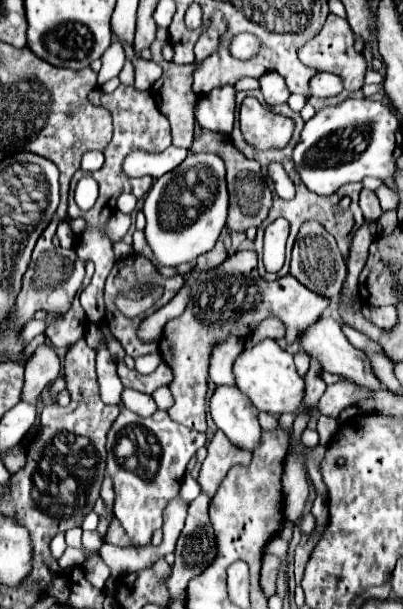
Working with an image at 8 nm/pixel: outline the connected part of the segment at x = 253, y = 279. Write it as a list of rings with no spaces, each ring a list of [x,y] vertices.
[[[238,251],[218,267],[202,271],[196,277],[196,287],[186,311],[166,323],[158,343],[164,363],[174,373],[170,391],[176,403],[168,411],[170,417],[190,429],[206,431],[206,393],[210,379],[208,365],[216,343],[226,341],[230,335],[248,339],[264,319],[276,317],[288,327],[286,341],[292,345],[300,327],[310,327],[328,305],[330,301],[322,299],[322,295],[314,295],[292,275],[278,277],[276,281],[264,281],[258,275],[256,251]]]

